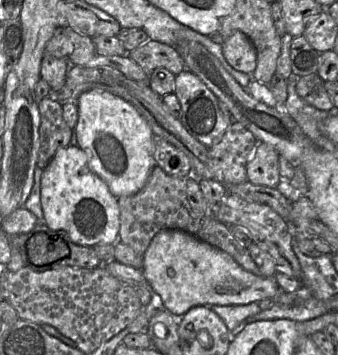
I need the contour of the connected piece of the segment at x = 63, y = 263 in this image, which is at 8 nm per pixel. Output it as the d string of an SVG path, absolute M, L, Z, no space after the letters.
M58 230L56 231L56 234L52 234L52 236L54 235L61 237L66 242L69 248L69 255L54 263L43 266L37 266L31 263L30 266L35 267L34 271L42 272L47 270L56 270L68 266L94 269L104 264L92 246L81 246L73 243L65 230Z

